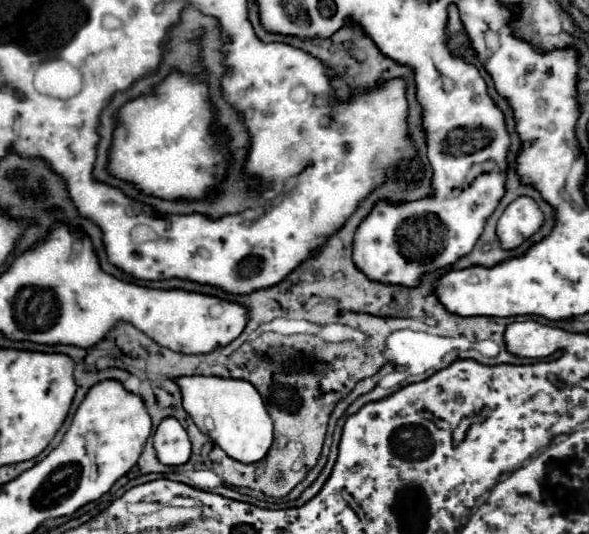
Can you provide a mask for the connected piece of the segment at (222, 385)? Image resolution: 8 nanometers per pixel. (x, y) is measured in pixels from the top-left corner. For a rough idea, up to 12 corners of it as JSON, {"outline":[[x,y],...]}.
{"outline":[[180,377],[200,431],[240,463],[264,459],[272,419],[244,379]]}

